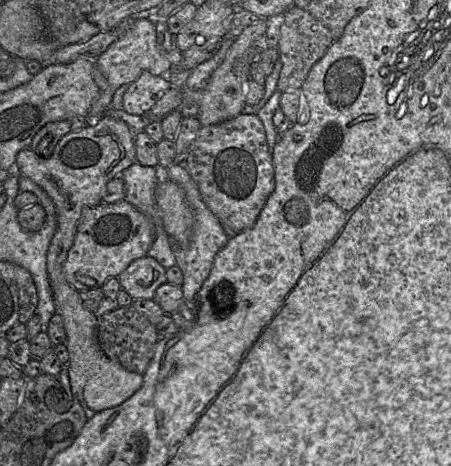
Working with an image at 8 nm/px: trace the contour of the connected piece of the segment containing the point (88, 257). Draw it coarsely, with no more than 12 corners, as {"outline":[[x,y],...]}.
{"outline":[[125,200],[84,208],[63,267],[78,292],[148,254],[154,224]]}

